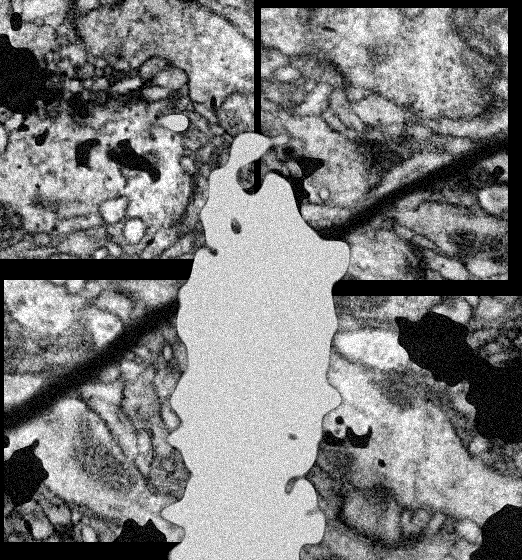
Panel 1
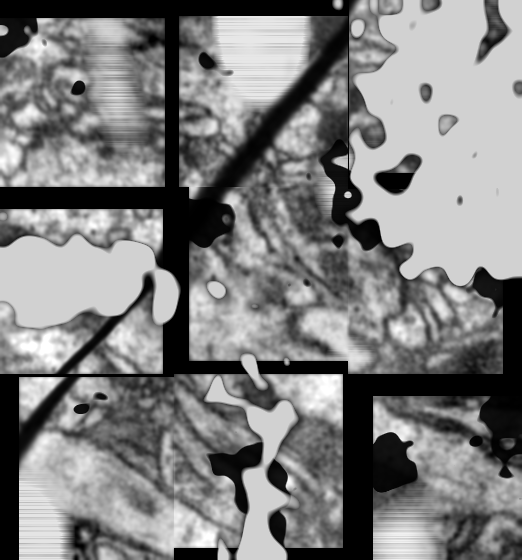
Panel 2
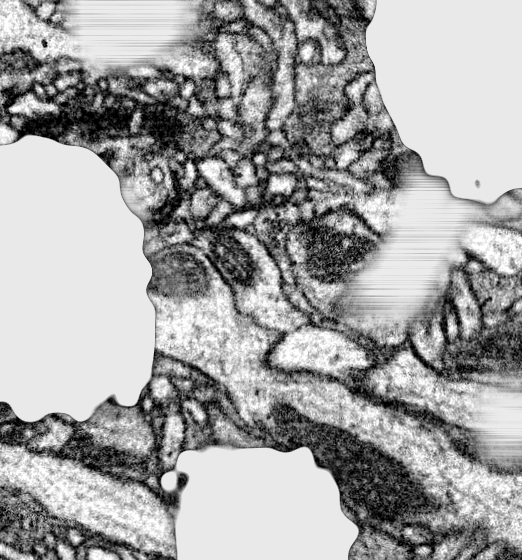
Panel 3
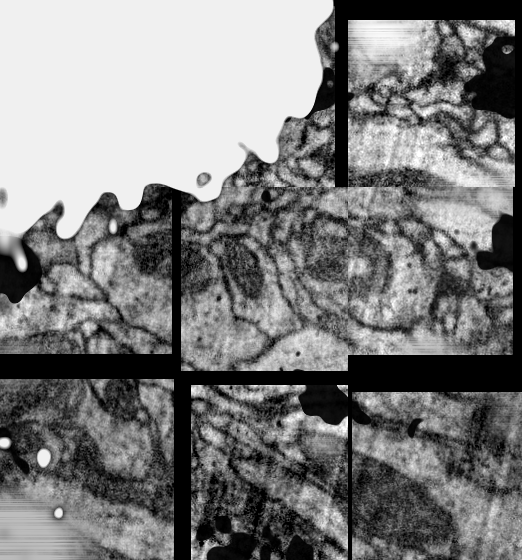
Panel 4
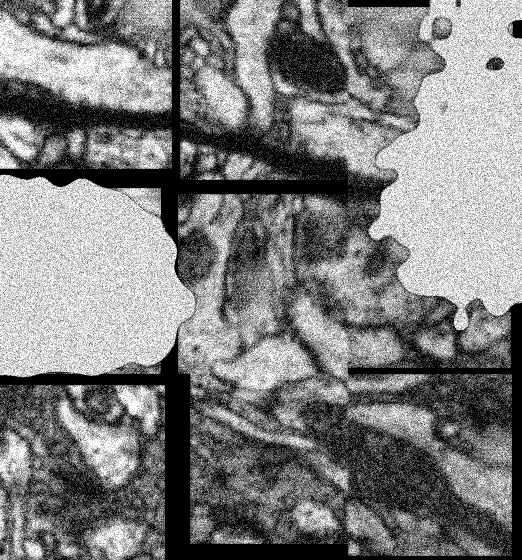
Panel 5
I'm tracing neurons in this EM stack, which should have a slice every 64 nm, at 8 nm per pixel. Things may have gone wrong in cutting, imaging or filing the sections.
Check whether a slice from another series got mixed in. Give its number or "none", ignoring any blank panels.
none

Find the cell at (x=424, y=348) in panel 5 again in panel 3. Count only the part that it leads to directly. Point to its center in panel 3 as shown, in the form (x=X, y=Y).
(x=427, y=333)

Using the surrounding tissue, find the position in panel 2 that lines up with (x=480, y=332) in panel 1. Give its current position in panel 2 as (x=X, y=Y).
(x=442, y=347)

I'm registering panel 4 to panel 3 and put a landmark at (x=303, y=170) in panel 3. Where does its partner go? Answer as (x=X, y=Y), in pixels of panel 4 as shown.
(x=277, y=177)

